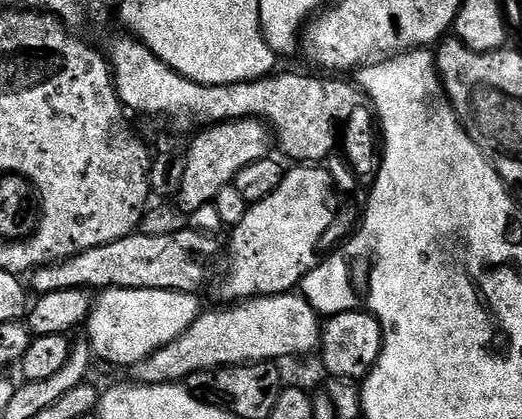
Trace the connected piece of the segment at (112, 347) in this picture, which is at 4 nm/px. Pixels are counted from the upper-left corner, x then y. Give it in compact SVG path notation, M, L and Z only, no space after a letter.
M107 288L93 301L88 327L88 343L99 361L133 366L148 359L156 350L168 346L200 315L197 295L188 292L165 292L151 288Z

